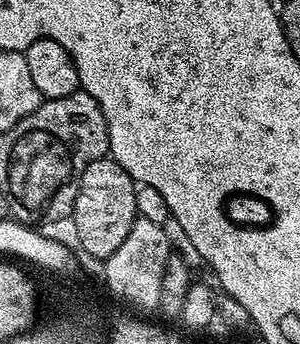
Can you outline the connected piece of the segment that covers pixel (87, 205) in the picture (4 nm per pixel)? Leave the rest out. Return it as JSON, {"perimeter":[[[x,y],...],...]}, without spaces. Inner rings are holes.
{"perimeter":[[[105,156],[94,160],[82,172],[82,180],[78,184],[78,196],[72,209],[71,218],[78,224],[79,249],[85,250],[92,258],[107,260],[126,240],[130,228],[138,216],[136,213],[136,187],[129,174],[121,166]]]}

